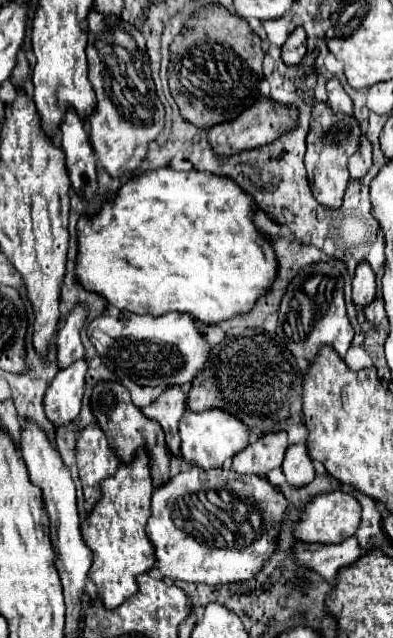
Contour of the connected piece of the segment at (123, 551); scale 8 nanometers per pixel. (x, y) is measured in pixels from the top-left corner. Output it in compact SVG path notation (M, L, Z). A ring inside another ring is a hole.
M138 449L132 463L120 463L118 471L100 483L102 497L82 521L82 539L92 551L90 575L98 587L104 605L114 609L136 591L138 573L154 567L154 551L146 537L146 521L150 517L150 497L154 483L150 477L150 459L146 449Z

